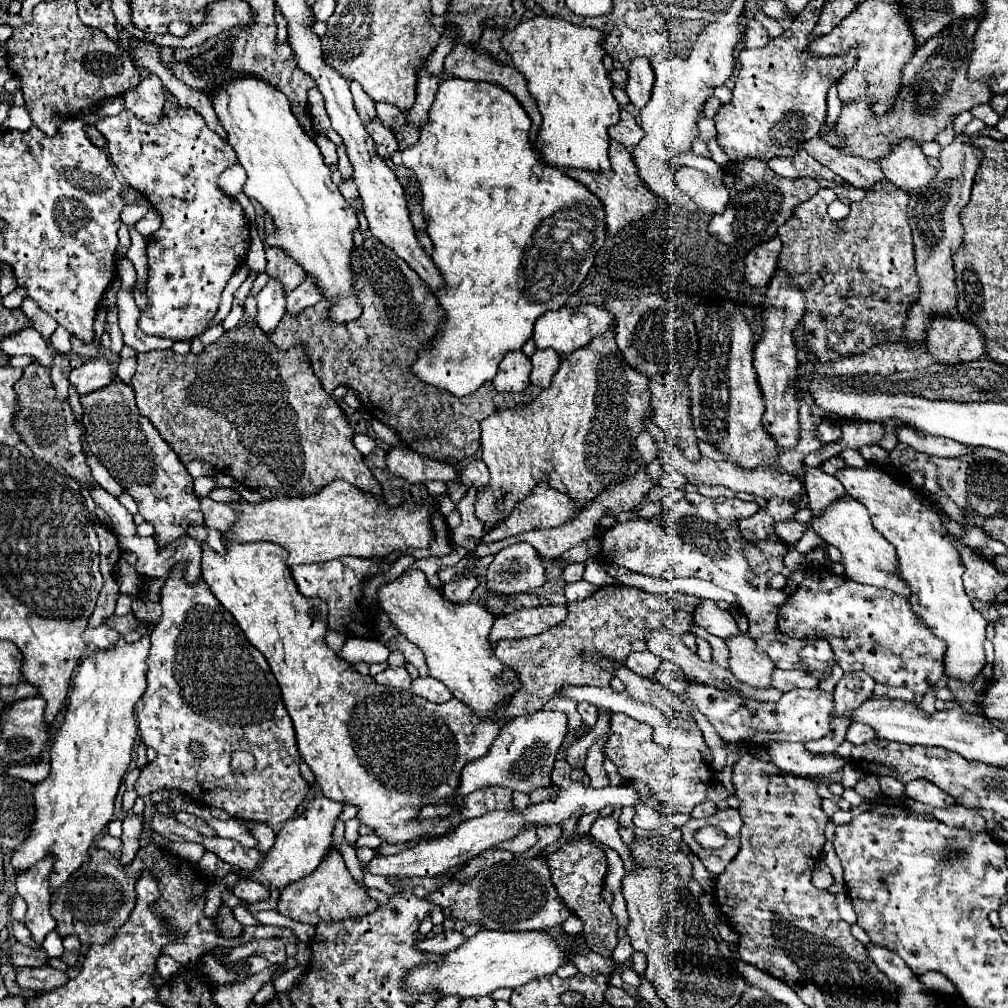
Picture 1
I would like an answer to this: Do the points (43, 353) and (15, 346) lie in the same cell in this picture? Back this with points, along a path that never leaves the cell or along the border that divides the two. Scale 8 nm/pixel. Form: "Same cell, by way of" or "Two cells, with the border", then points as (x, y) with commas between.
Same cell, by way of (28, 347)

